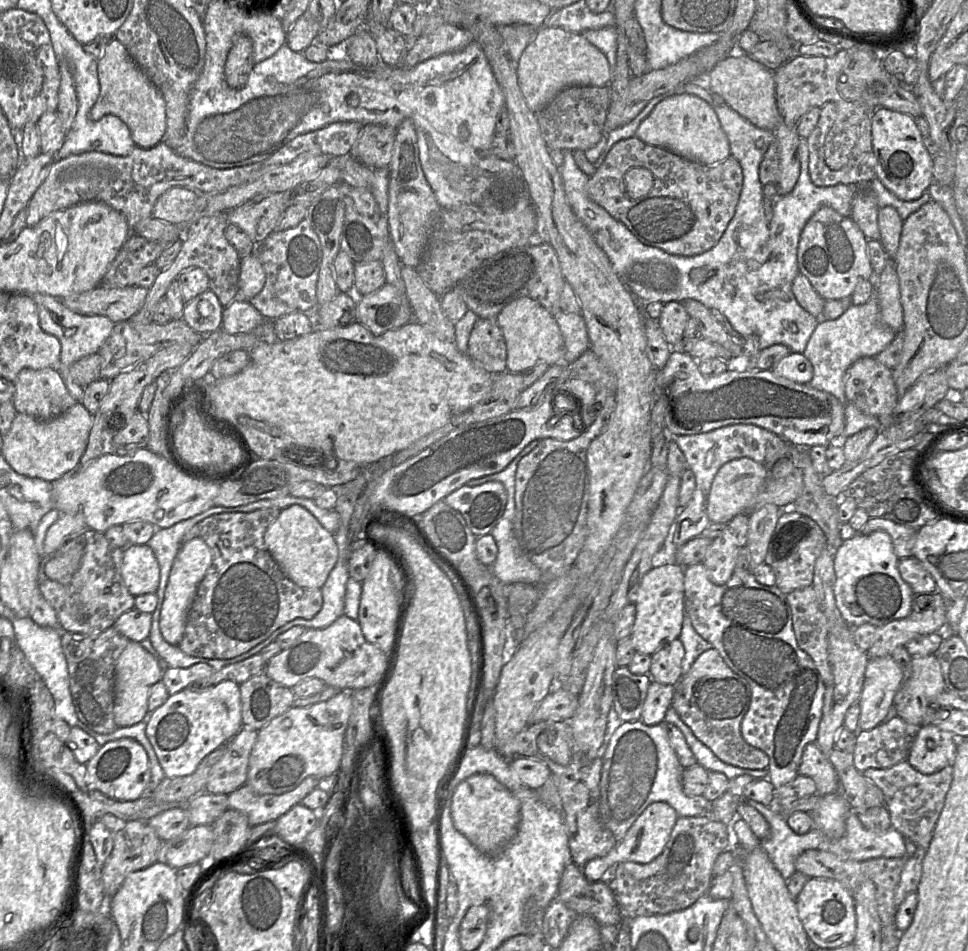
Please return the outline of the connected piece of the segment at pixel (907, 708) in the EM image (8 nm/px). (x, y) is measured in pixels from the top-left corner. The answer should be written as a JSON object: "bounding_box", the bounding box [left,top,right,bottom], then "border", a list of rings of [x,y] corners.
{"bounding_box":[896,654,946,725],"border":[[[936,654],[912,656],[912,672],[908,687],[896,705],[898,717],[913,725],[924,725],[930,702],[946,690],[941,666]]]}

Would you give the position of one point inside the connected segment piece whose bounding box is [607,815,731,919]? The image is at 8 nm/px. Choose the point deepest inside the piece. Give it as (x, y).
(682, 873)

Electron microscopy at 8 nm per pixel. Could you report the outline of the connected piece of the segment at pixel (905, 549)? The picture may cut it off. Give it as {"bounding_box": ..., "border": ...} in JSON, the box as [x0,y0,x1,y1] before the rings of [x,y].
{"bounding_box":[860,518,917,559],"border":[[[869,518],[860,533],[868,535],[876,531],[886,532],[892,540],[896,556],[904,559],[913,557],[917,530],[884,518]]]}

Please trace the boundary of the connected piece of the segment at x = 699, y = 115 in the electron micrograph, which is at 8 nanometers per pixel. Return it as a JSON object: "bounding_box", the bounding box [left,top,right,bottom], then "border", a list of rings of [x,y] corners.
{"bounding_box":[635,94,730,165],"border":[[[690,94],[673,95],[659,102],[640,123],[635,136],[646,144],[665,148],[687,160],[704,165],[718,164],[730,155],[729,140],[721,127],[715,110],[706,101]]]}

